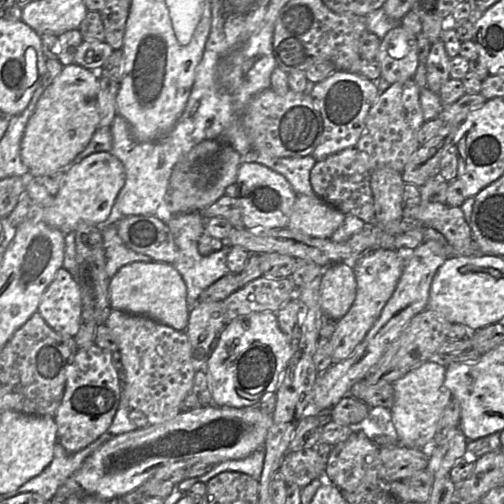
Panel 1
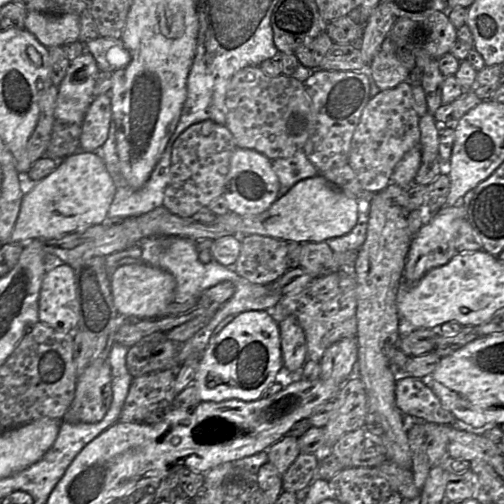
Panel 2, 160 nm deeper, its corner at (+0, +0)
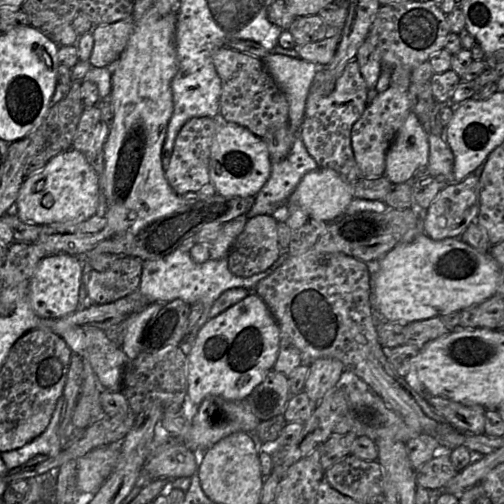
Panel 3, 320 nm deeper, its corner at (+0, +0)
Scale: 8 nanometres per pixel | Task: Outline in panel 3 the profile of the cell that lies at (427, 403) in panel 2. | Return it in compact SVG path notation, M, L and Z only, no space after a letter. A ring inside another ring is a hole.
M422 393L429 405L456 429L484 434L486 408L479 404L465 404L444 397L433 397Z

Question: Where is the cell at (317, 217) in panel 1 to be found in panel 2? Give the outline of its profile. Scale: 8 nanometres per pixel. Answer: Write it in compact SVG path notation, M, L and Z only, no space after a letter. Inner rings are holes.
M316 175L297 182L286 194L278 197L266 211L260 214L243 216L230 211L224 215L218 215L215 224L206 225L221 225L228 231L240 236L258 234L282 238L286 241L297 241L303 244L306 242L323 242L331 238L343 236L352 230L357 219L357 200L335 188L321 175Z

